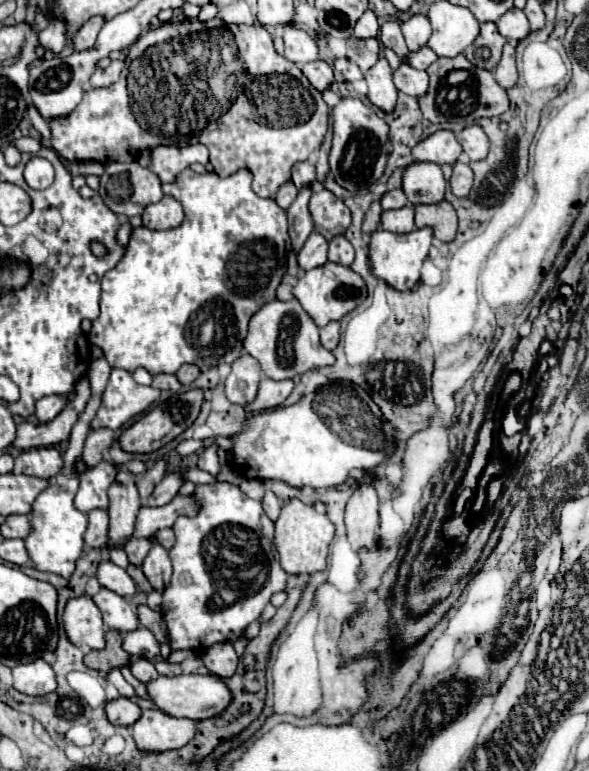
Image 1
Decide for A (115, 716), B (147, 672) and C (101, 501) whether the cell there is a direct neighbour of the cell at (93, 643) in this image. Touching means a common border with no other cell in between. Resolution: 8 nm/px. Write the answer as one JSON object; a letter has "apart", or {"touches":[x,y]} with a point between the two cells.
{"A":"apart","B":"apart","C":"apart"}

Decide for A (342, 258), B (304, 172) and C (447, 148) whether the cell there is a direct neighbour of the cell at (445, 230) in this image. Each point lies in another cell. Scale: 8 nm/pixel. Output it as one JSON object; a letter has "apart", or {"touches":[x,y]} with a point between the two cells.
{"A":"apart","B":"apart","C":"apart"}

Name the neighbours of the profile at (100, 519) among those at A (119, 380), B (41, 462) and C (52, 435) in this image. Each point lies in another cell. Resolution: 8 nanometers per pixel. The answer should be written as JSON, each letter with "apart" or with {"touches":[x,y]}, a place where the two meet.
{"A":"apart","B":"apart","C":"apart"}

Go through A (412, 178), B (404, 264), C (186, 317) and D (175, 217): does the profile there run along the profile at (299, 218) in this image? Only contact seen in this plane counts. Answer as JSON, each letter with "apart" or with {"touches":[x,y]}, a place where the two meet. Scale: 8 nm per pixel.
{"A":"apart","B":"apart","C":{"touches":[287,230]},"D":"apart"}

